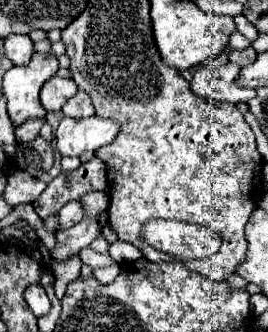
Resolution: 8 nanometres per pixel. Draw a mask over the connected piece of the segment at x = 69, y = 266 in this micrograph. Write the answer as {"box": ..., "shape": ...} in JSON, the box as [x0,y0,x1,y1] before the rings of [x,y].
{"box":[53,256,81,298],"shape":[[[73,256],[67,262],[57,262],[53,266],[53,274],[57,278],[57,282],[55,282],[55,296],[57,298],[63,298],[67,284],[79,276],[79,270],[81,270],[81,258],[79,256]]]}

